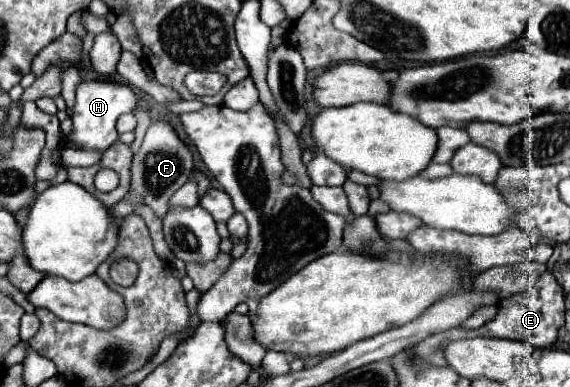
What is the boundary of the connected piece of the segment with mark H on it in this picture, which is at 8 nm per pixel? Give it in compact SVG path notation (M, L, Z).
M83 81L83 83L79 83L77 103L71 113L73 129L65 137L65 141L69 145L75 145L77 149L85 149L85 151L99 151L99 153L107 151L119 139L119 133L115 131L117 119L123 113L133 111L135 103L137 103L135 93L123 83L113 83L113 81Z

